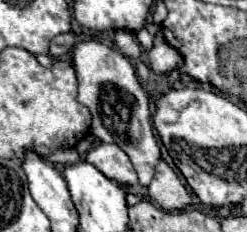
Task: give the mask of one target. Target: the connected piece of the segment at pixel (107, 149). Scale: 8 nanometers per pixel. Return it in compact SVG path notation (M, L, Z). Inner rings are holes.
M101 142L101 144L93 146L85 160L119 184L137 184L137 172L133 168L129 156L125 156L125 152L121 148L117 148L115 144Z

